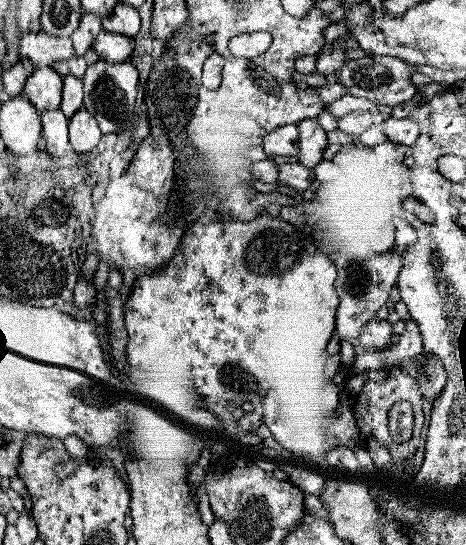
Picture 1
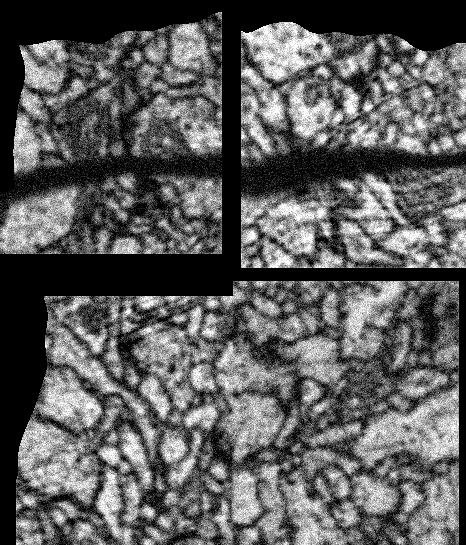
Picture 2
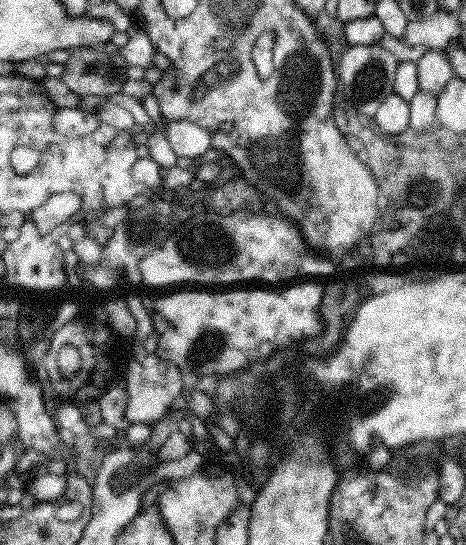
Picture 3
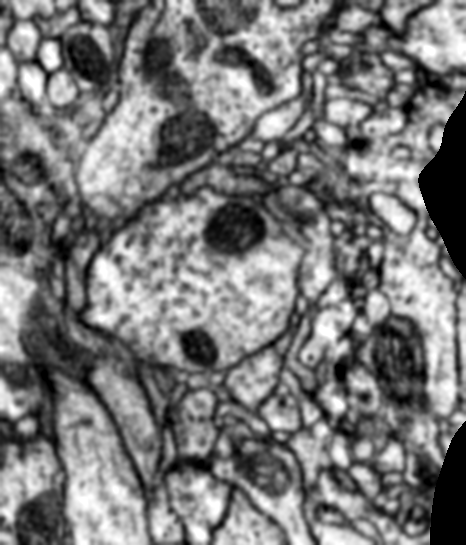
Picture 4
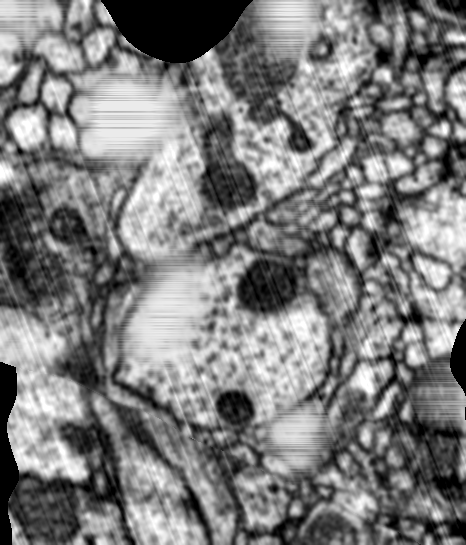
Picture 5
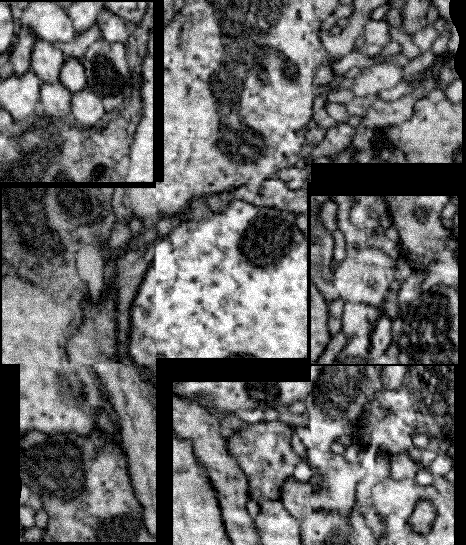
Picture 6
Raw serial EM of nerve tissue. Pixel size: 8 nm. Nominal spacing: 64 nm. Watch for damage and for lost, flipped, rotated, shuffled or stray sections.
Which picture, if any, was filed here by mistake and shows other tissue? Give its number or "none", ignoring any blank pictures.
2

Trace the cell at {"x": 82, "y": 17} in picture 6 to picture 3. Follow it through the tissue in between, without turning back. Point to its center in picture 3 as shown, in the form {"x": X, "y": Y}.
{"x": 392, "y": 21}

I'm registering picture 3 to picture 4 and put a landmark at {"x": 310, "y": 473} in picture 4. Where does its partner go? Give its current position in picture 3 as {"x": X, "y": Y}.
{"x": 86, "y": 472}

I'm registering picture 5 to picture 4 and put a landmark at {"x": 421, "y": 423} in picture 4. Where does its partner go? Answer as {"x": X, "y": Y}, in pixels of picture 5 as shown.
{"x": 460, "y": 478}

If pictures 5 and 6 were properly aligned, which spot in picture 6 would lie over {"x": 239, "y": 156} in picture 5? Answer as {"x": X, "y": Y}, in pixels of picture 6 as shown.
{"x": 246, "y": 118}

